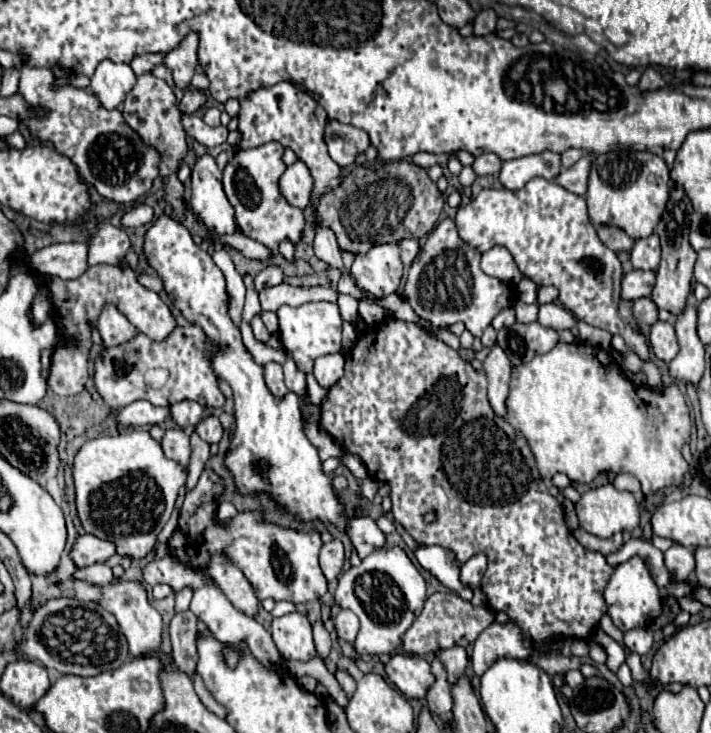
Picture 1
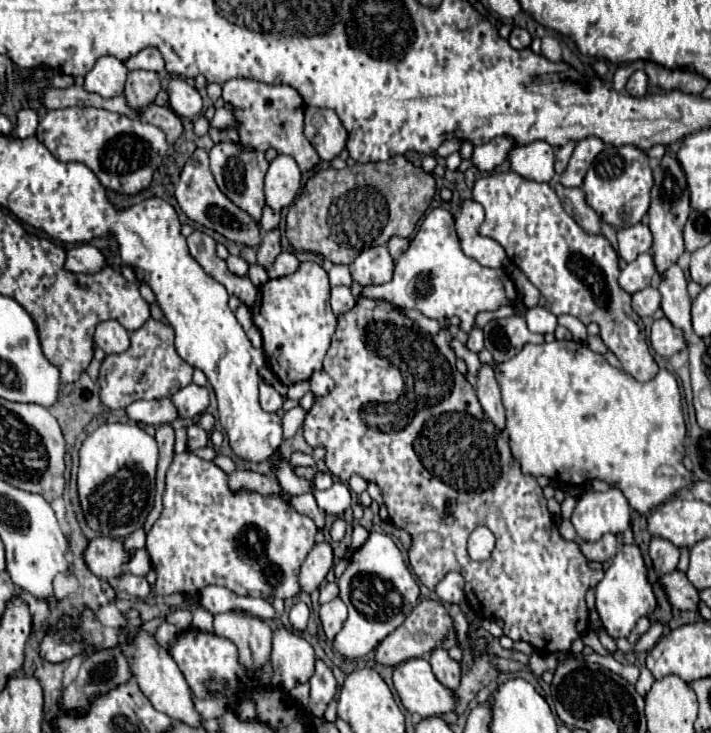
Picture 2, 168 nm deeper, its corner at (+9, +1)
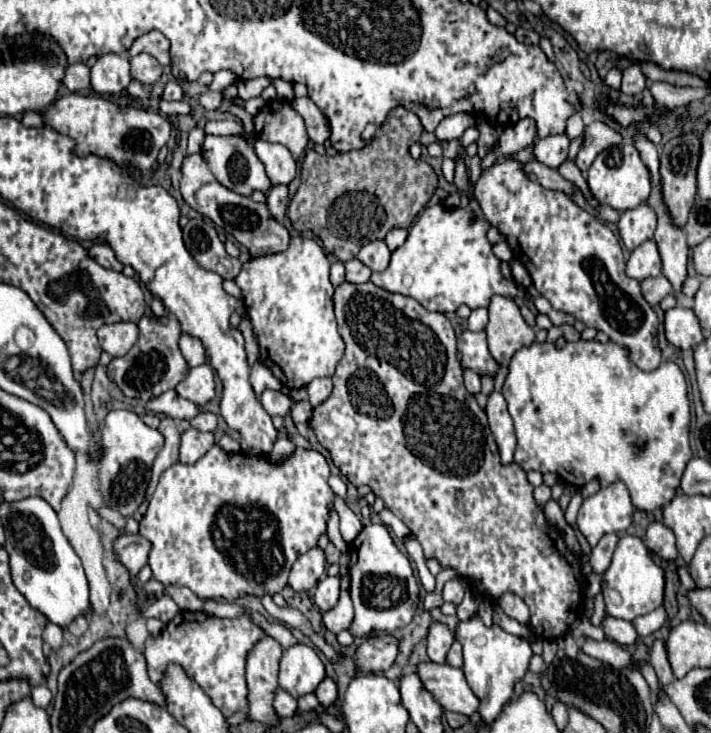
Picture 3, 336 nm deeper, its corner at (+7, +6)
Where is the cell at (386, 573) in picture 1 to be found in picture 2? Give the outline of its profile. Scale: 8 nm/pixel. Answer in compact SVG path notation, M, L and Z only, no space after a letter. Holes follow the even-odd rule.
M371 531L369 539L353 553L349 567L335 583L339 585L339 599L349 609L349 617L333 639L333 647L349 659L357 659L373 651L405 621L419 601L419 585L405 565L401 551L389 535L377 531Z

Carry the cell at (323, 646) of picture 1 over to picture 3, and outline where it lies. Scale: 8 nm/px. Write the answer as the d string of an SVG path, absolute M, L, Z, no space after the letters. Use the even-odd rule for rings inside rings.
M325 678L323 684L317 688L315 696L321 702L321 706L329 710L333 706L333 702L337 700L337 686L335 686L335 682L331 678Z

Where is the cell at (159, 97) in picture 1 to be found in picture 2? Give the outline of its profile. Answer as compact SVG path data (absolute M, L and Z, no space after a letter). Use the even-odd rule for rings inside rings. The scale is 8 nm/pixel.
M129 71L125 83L125 99L133 111L143 111L153 105L161 91L161 79L155 71Z

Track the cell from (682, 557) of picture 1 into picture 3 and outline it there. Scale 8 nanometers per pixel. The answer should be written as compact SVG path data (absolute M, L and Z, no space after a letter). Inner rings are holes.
M651 522L645 532L645 544L661 556L663 560L675 560L677 548L675 548L675 534L671 528L667 528L663 522Z

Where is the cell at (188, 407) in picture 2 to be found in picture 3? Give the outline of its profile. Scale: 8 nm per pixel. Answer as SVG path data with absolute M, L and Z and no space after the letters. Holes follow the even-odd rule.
M203 364L197 368L191 368L187 378L177 384L175 388L179 396L195 402L197 406L205 406L209 400L215 398L215 374L213 368Z

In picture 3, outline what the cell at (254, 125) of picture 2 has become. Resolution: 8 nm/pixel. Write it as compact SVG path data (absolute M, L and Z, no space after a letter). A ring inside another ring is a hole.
M269 102L255 116L255 134L265 142L279 142L289 148L293 158L301 158L309 146L309 136L303 118L291 108L289 102ZM283 106L283 112L277 112Z

